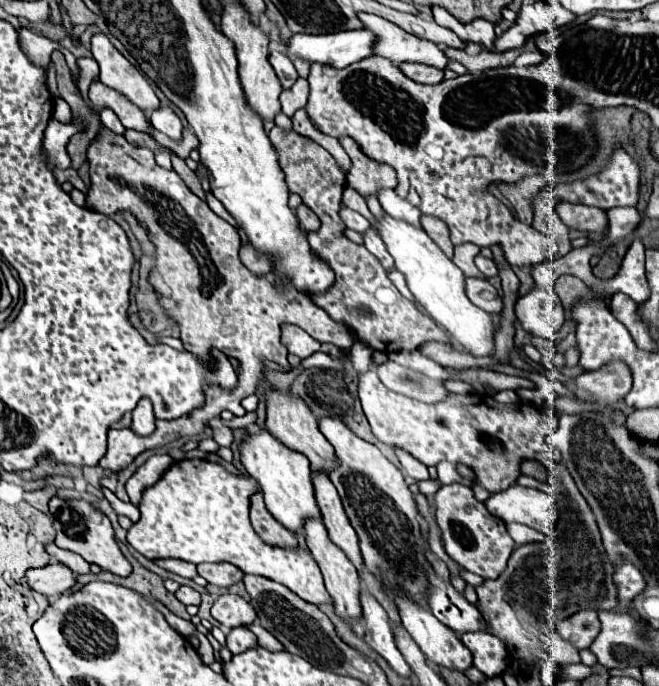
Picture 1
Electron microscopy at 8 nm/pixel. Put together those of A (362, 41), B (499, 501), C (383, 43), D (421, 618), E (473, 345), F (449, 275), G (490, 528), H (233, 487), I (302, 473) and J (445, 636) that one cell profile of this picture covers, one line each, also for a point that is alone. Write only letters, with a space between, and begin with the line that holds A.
A
B
C
D J
E F
G
H
I

